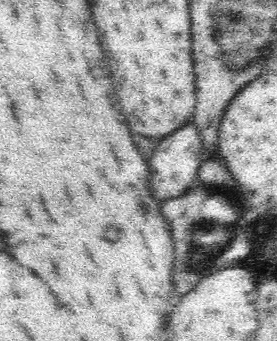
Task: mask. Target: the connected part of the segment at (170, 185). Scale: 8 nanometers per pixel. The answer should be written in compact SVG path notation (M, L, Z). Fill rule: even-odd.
M191 120L156 137L155 149L147 159L151 184L161 203L174 197L184 196L192 190L197 177L199 177L198 170L200 170L200 156L202 156L200 146L197 129Z

